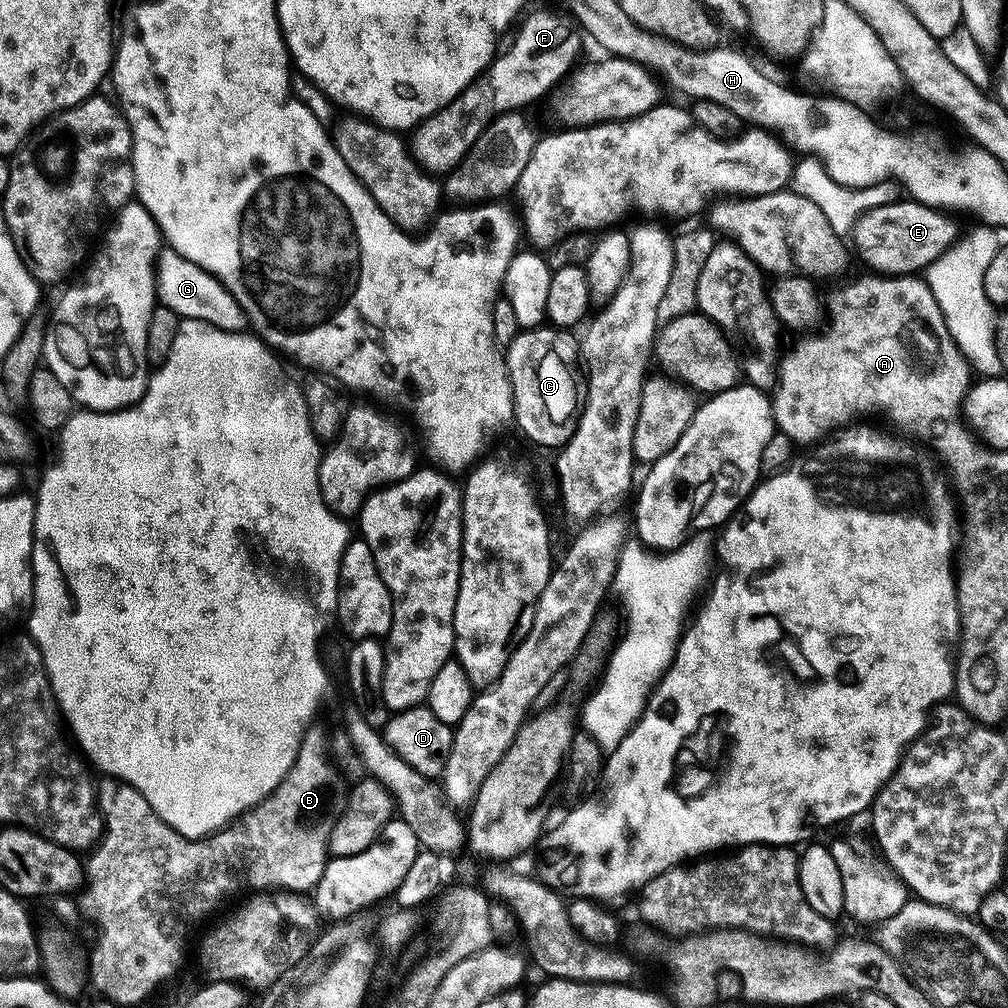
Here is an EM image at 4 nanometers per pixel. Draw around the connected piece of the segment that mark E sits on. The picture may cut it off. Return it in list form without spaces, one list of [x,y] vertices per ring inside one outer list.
[[[900,198],[867,212],[852,229],[850,240],[856,243],[857,254],[875,273],[887,276],[916,274],[927,269],[956,243],[956,224],[948,216],[951,215],[947,211],[919,204],[911,198]]]

